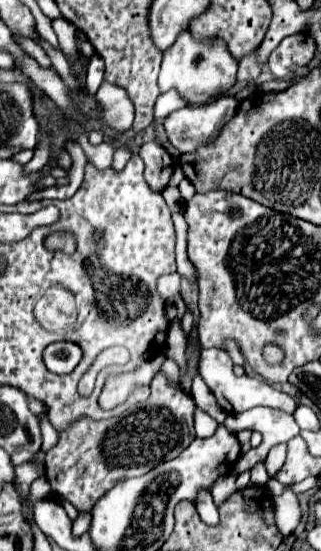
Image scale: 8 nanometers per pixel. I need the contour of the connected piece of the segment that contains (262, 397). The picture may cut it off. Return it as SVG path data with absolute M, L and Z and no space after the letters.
M203 349L201 357L199 357L199 365L197 365L203 381L207 383L207 387L211 389L211 393L217 397L217 403L223 411L227 413L241 413L259 405L267 405L267 407L275 407L287 413L293 413L297 403L293 397L289 397L283 391L273 389L269 383L257 379L257 377L235 377L233 373L233 361L231 357L223 351L223 349Z

